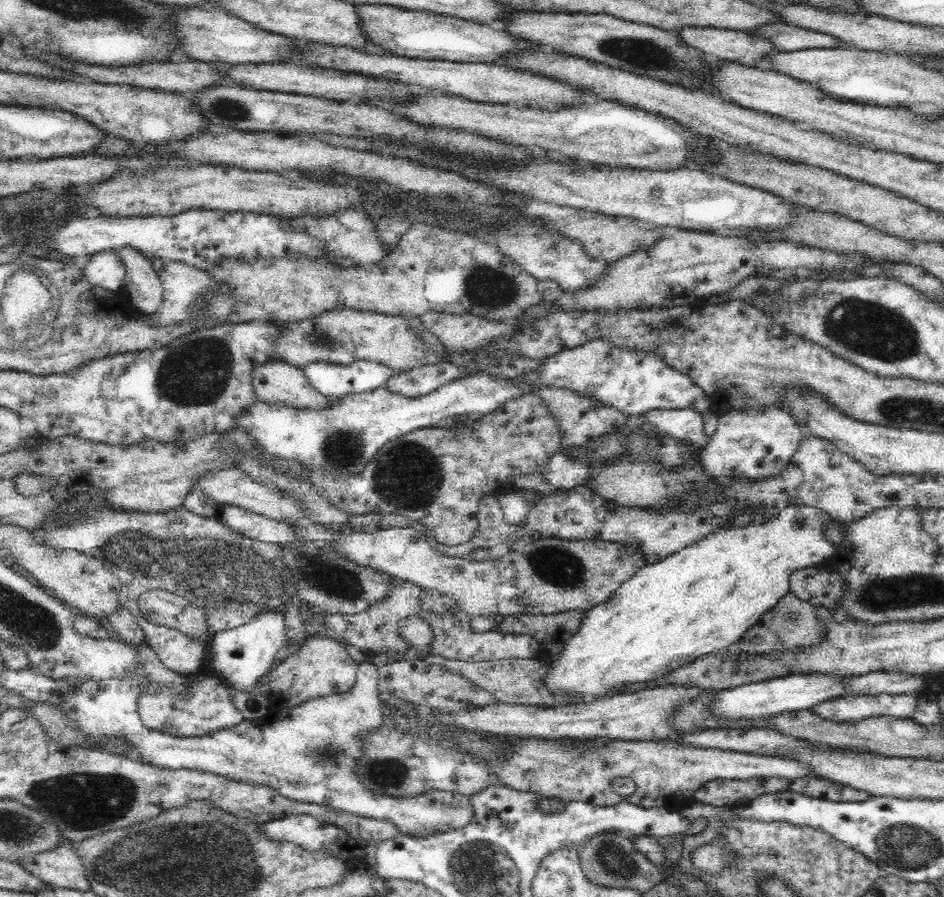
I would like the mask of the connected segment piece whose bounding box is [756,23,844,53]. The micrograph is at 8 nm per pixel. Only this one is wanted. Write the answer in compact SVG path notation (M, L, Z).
M770 24L758 28L758 36L769 40L779 51L795 52L812 48L835 48L844 46L838 39L816 32L810 32L793 25Z

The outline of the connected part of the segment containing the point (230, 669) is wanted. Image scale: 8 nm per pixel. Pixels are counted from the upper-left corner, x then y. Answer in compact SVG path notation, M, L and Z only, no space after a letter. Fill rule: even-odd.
M266 612L266 614L250 620L248 624L214 634L210 638L210 660L212 660L214 670L218 670L226 682L236 690L246 693L254 690L262 691L262 678L266 678L275 667L275 656L284 646L284 642L285 625L283 614L281 612Z

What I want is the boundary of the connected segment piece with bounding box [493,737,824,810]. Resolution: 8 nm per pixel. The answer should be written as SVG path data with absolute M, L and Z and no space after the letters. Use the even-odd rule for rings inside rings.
M518 737L516 738L508 738L513 739L514 742L514 752L508 752L505 755L499 756L499 761L497 762L497 768L496 771L493 773L498 776L498 778L506 784L506 786L516 789L517 791L524 791L524 792L532 792L534 794L537 794L538 796L542 796L544 798L548 797L557 797L561 798L562 800L565 800L567 803L568 801L580 801L588 804L592 804L594 806L601 806L601 807L609 807L614 806L615 804L620 804L623 801L628 801L628 803L636 805L638 807L642 808L668 808L673 810L680 810L684 809L685 807L688 807L692 805L695 800L695 794L702 788L707 782L710 782L711 780L716 779L724 779L724 780L750 780L755 778L780 778L780 779L786 779L789 781L793 781L796 779L803 779L804 777L812 777L814 779L824 779L821 778L821 776L817 776L815 772L803 762L798 762L797 760L792 760L790 758L787 758L786 756L760 756L760 755L753 755L748 753L740 753L740 752L732 752L732 751L726 751L722 752L720 750L708 750L704 748L691 748L690 746L680 746L680 748L676 747L675 742L671 742L670 739L664 739L662 741L654 741L654 742L648 742L648 741L623 741L619 740L620 742L614 742L614 744L610 744L610 746L606 746L606 748L602 748L602 750L593 750L593 748L571 748L571 746L568 746L568 748L565 748L565 746L561 746L561 744L557 744L556 741L548 741L548 739L538 739L534 737ZM615 778L631 778L632 782L635 784L635 791L630 794L629 796L620 796L617 793L614 793L614 790L612 789L612 781Z

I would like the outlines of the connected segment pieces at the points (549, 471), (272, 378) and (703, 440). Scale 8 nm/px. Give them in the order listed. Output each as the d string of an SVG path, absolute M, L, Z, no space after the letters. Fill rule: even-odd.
M560 450L550 458L548 466L542 469L542 475L552 486L563 488L563 490L583 485L591 476L589 464L576 461L574 457L566 457Z
M268 361L253 372L259 400L280 403L302 410L321 411L331 407L337 397L322 396L306 378L304 371L283 361Z
M656 408L644 412L640 430L658 431L677 440L690 440L705 446L709 438L704 435L703 416L692 409Z

